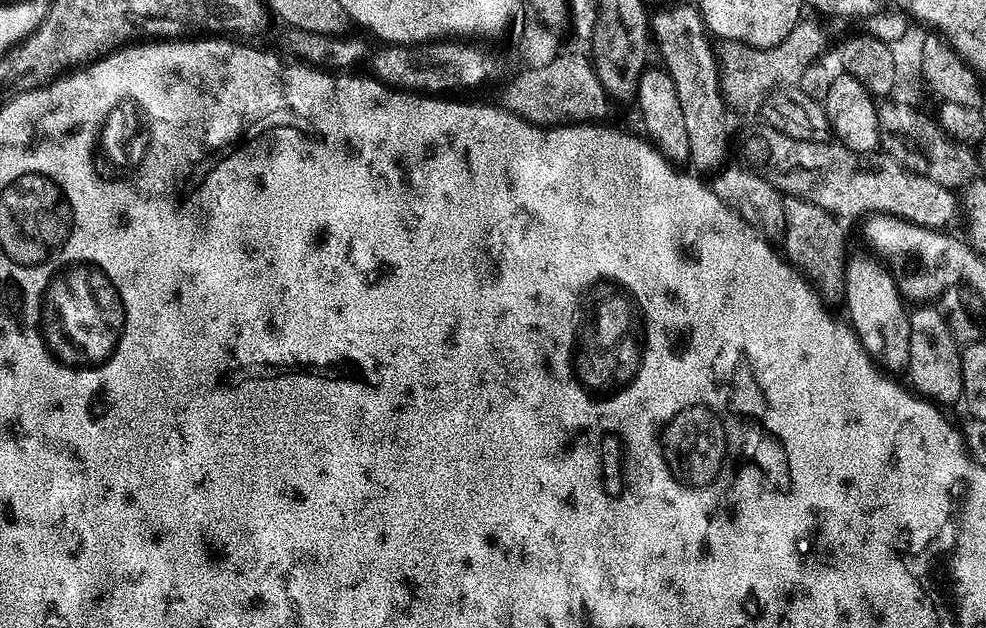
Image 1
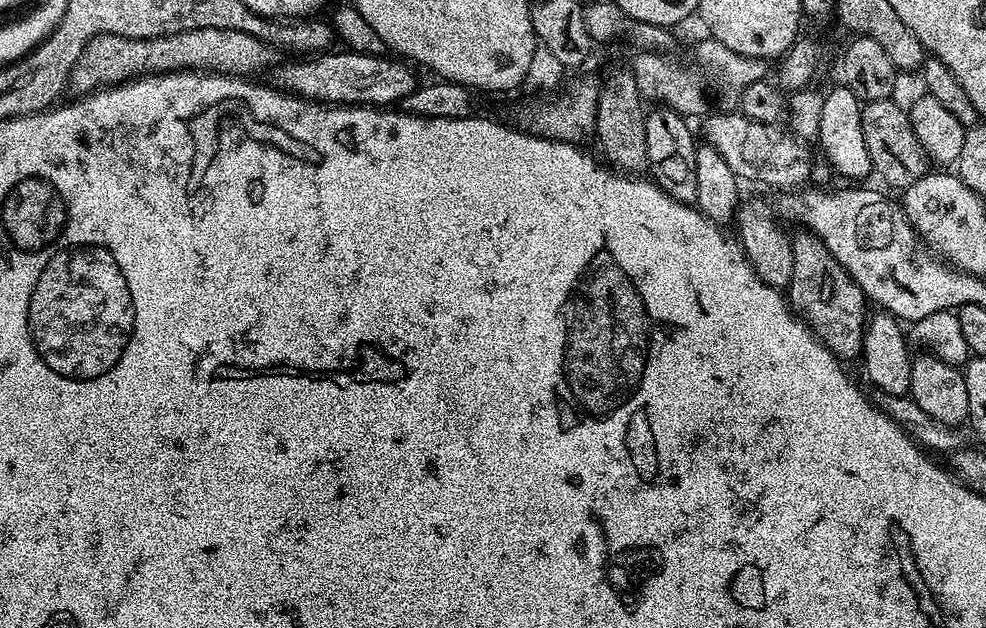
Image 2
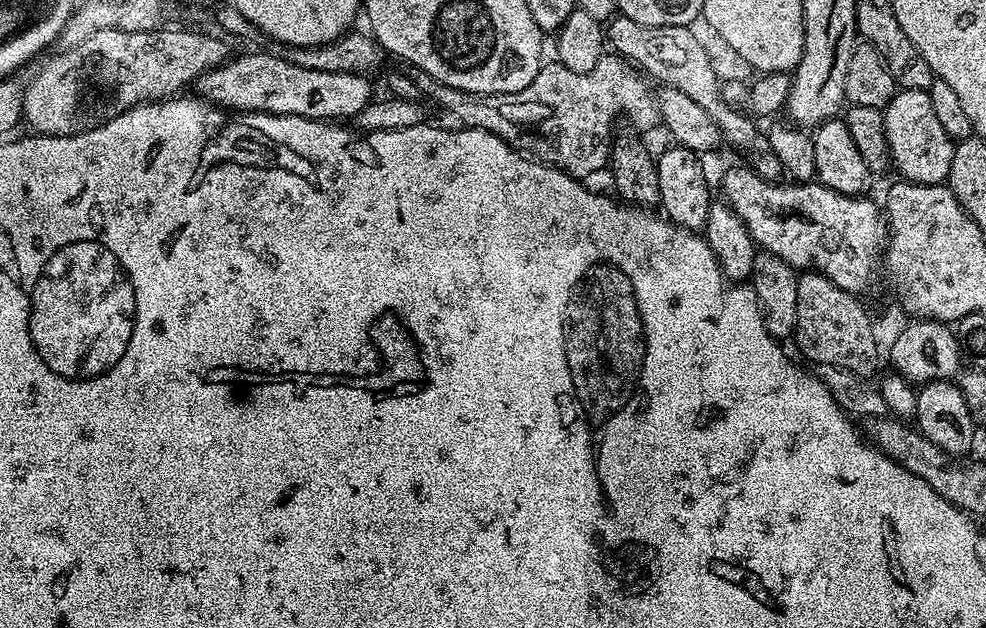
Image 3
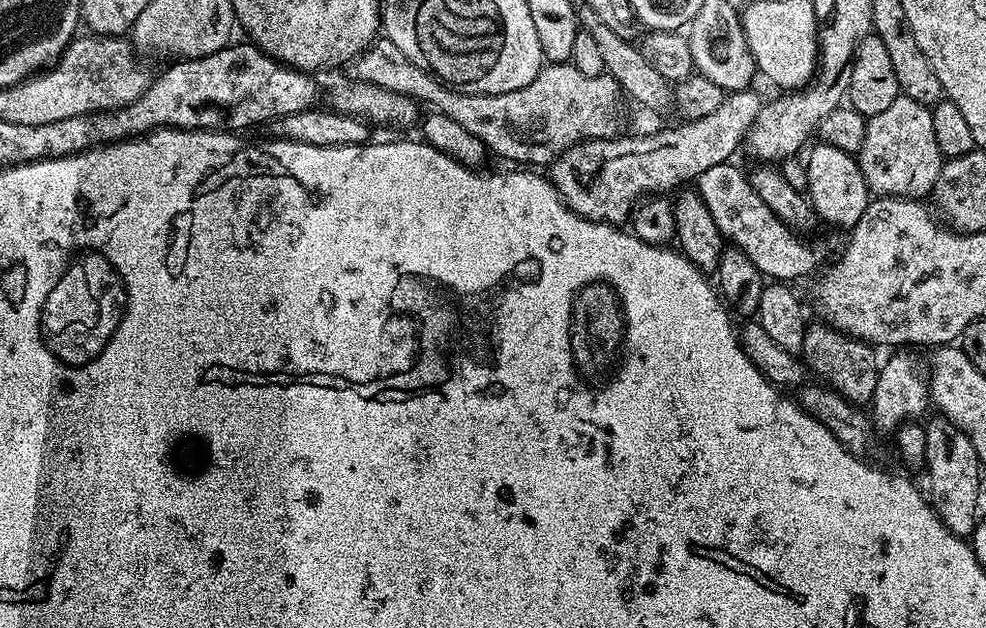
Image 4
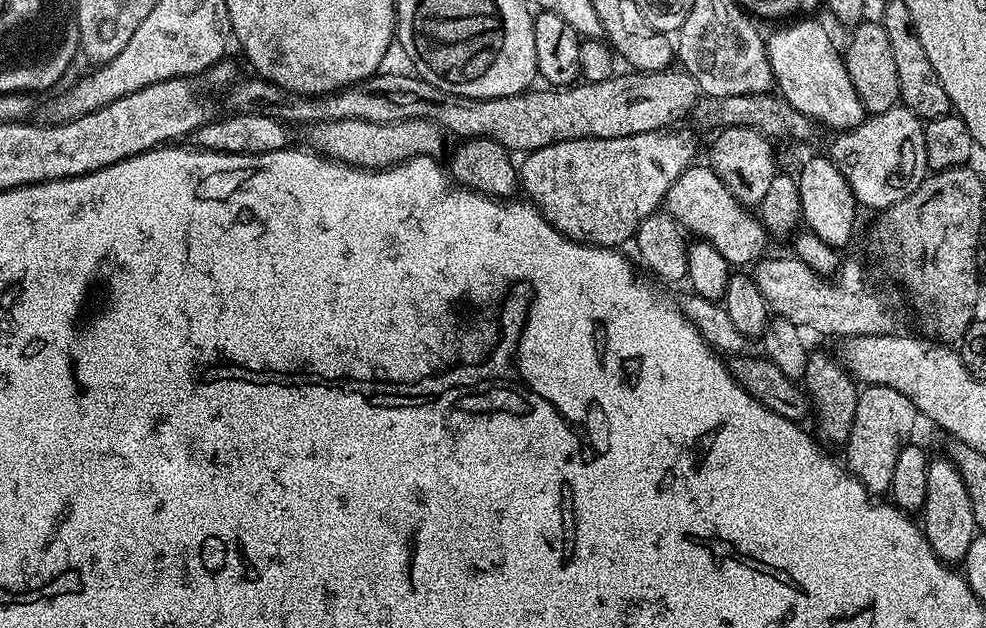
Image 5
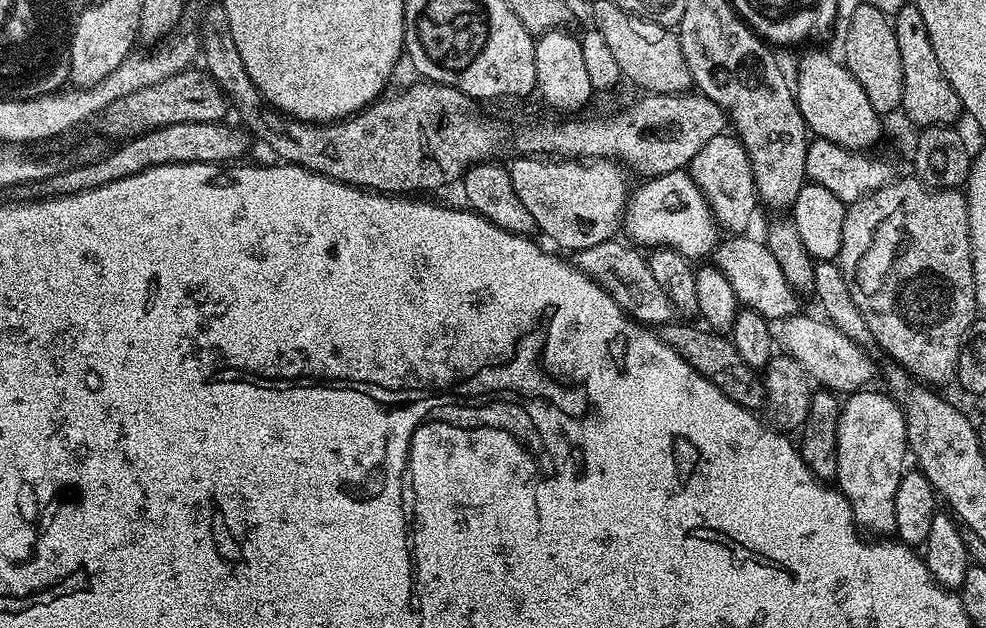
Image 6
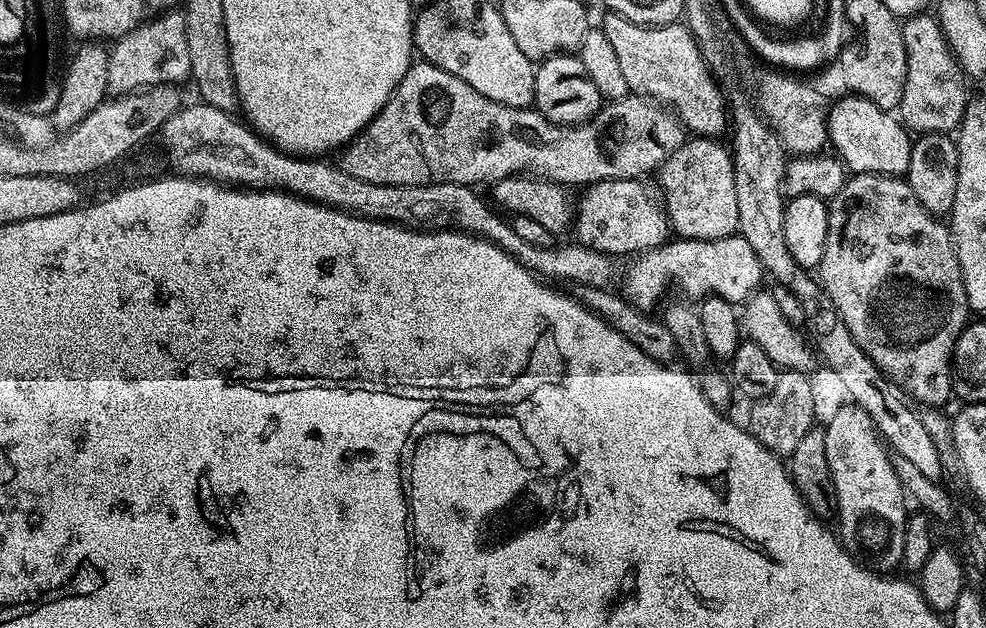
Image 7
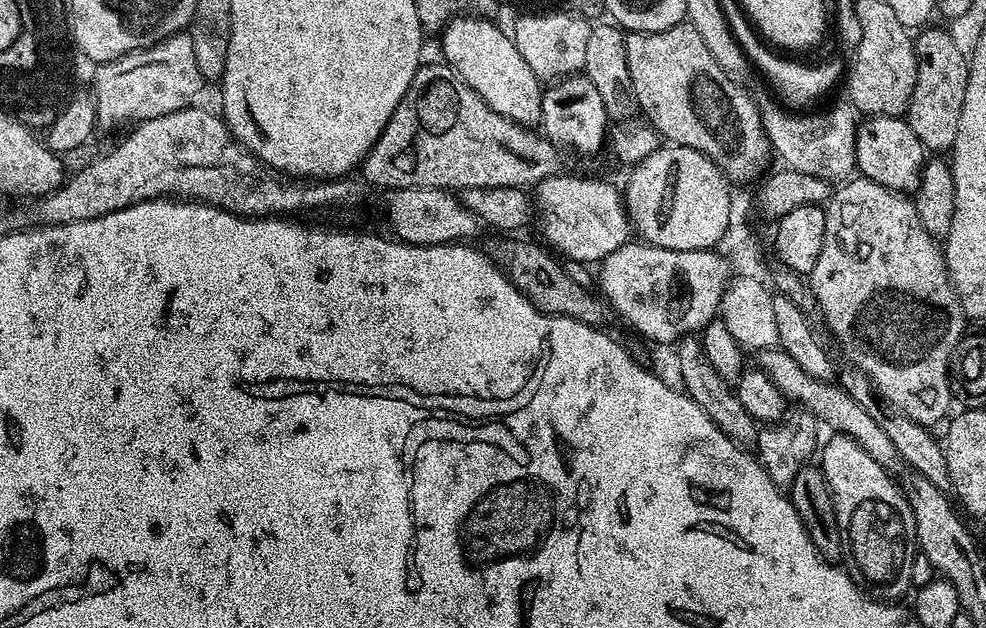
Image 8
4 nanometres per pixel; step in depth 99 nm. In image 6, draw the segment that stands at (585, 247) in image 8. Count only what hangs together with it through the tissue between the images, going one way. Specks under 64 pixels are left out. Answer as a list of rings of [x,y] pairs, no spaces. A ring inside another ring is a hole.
[[[687,171],[667,172],[645,179],[641,184],[644,185],[637,192],[635,189],[629,195],[622,225],[623,235],[633,245],[648,250],[676,248],[693,262],[703,261],[715,253],[722,240],[722,229],[702,190]]]

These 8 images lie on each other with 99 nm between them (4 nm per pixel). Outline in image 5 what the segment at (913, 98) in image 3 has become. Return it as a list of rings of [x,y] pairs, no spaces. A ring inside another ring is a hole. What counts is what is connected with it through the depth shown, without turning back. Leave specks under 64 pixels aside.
[[[897,106],[869,115],[856,128],[841,131],[832,140],[830,159],[842,172],[842,178],[850,182],[857,205],[861,209],[883,210],[902,202],[928,175],[926,162],[925,121],[909,108]]]

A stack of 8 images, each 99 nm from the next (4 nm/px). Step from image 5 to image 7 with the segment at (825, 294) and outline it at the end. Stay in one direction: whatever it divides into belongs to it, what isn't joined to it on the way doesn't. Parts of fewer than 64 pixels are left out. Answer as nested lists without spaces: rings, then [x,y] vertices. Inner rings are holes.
[[[739,234],[717,240],[674,238],[661,248],[649,248],[648,251],[639,253],[632,262],[624,276],[622,292],[635,308],[641,310],[652,310],[650,308],[663,298],[664,291],[672,283],[676,283],[685,292],[685,297],[721,296],[740,306],[761,291],[760,279],[765,279],[766,276],[758,254],[750,250],[750,242],[746,242],[746,238]]]

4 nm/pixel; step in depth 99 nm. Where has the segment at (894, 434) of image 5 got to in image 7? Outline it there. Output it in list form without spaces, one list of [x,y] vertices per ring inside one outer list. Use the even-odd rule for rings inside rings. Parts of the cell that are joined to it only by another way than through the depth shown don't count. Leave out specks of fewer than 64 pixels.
[[[844,402],[844,405],[829,418],[828,424],[823,425],[824,433],[826,434],[826,462],[830,462],[830,474],[834,478],[834,486],[836,487],[836,516],[840,520],[840,528],[838,527],[838,539],[844,548],[851,556],[856,559],[863,567],[877,574],[892,574],[895,573],[895,568],[898,569],[904,563],[904,551],[906,550],[906,522],[910,515],[910,508],[904,505],[906,501],[906,493],[900,483],[898,474],[892,465],[892,458],[889,449],[886,447],[881,435],[876,430],[876,424],[870,418],[870,414],[866,414],[866,410],[862,410],[857,404]]]

